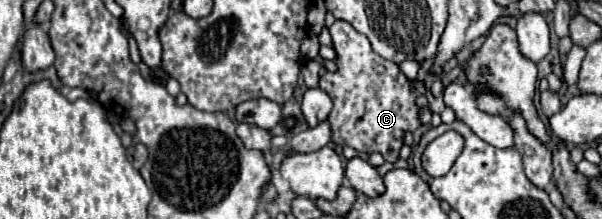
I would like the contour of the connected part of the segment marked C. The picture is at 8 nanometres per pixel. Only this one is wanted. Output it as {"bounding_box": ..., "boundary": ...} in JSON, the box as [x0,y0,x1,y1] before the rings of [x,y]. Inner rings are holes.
{"bounding_box":[320,20,426,162],"boundary":[[[336,20],[330,26],[332,48],[336,50],[336,72],[326,72],[320,78],[320,88],[332,98],[334,108],[328,116],[332,142],[350,146],[358,152],[380,152],[386,162],[396,162],[404,146],[404,134],[420,128],[420,108],[416,98],[426,94],[426,86],[418,80],[408,80],[396,62],[378,56],[368,38],[354,30],[348,22]]]}

